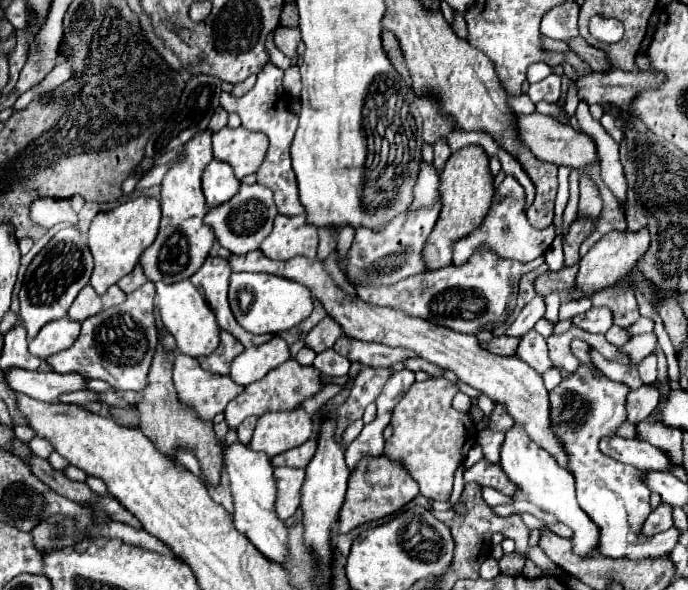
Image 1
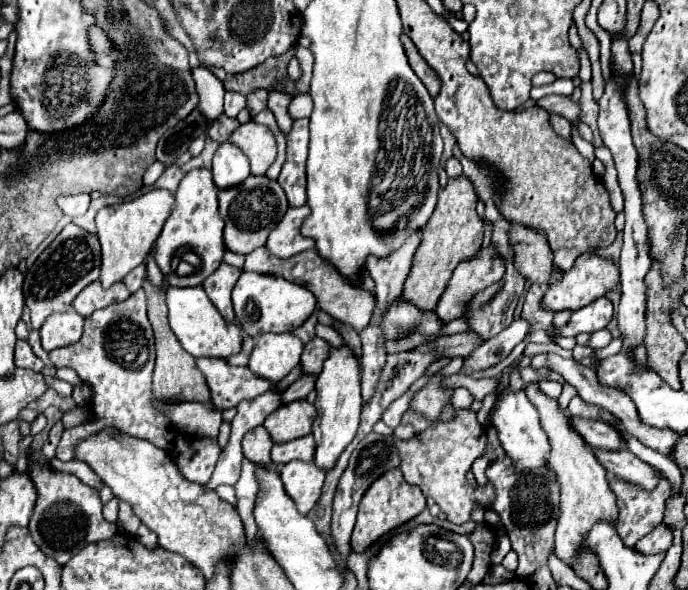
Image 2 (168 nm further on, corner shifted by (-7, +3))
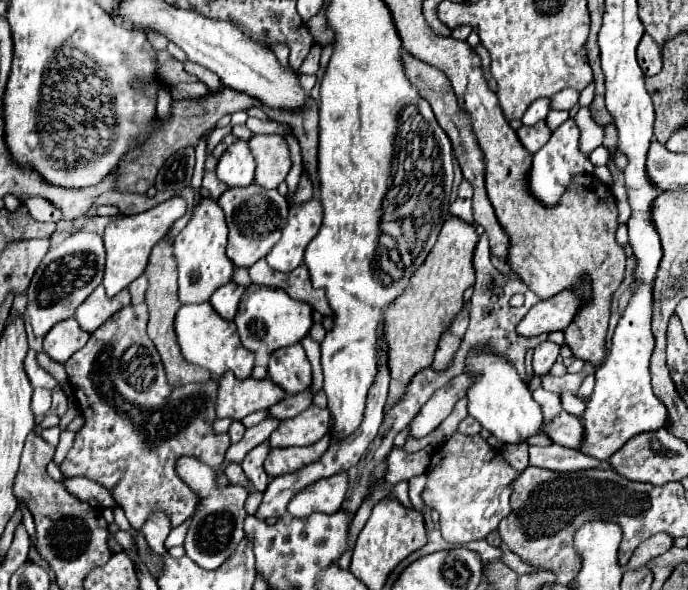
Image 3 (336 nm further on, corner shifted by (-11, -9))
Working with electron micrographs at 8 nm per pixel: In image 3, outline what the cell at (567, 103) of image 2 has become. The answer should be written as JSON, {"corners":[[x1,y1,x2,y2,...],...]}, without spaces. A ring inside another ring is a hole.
{"corners":[[540,121,540,123,532,125,532,127,522,125,522,127,516,131,516,135,518,135,520,143,524,145,524,149,526,149,528,153,536,153,536,151,550,139,552,133,550,133,550,129,546,127,546,123]]}

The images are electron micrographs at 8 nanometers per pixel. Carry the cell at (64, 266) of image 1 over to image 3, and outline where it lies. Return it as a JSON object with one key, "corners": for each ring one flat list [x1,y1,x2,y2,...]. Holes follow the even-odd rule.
{"corners":[[80,231,64,239,56,249,50,249,38,265,28,287,28,317,34,335,44,337,58,321,74,315,76,307,102,283,104,275,104,245,96,233]]}

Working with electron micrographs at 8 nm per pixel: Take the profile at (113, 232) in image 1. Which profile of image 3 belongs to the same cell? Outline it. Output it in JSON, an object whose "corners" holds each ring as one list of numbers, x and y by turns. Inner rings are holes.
{"corners":[[174,195,174,197,166,199,164,203,144,211,144,213,126,215,126,217,114,219,106,225,106,229,104,229,106,271,104,271,104,283,102,285,108,293,108,297,114,297,116,293,126,289,134,279,138,279,144,273,152,247,164,237,164,233,168,233,172,223,186,213,186,209,188,209,186,201,180,195]]}

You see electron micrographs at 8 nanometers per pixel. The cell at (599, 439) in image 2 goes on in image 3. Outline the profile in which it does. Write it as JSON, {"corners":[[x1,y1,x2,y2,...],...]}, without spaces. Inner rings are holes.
{"corners":[[562,411,550,423,542,423,542,433,546,433,552,439,552,443,558,443,570,449,578,449,582,443,584,429,578,417]]}

